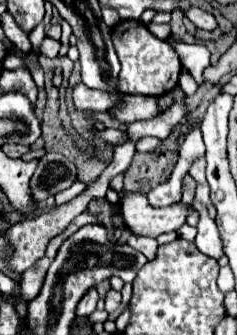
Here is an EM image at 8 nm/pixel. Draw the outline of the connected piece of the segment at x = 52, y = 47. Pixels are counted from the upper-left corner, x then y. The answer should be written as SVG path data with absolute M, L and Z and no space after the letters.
M45 38L45 40L41 42L41 46L39 46L37 50L33 50L33 52L35 52L37 56L49 56L49 58L55 58L57 52L59 52L59 48L61 48L61 44L59 44L57 40Z

